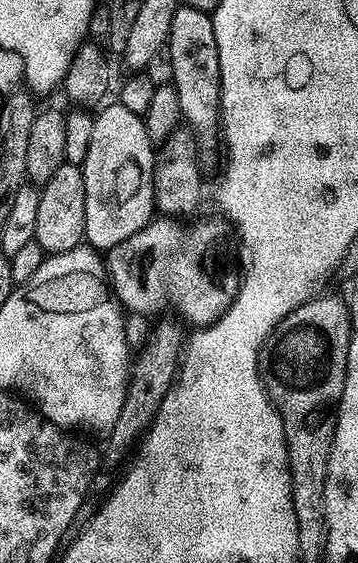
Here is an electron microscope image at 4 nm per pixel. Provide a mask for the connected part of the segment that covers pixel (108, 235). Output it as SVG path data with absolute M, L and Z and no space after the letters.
M118 101L104 104L94 118L92 141L83 160L85 179L86 242L100 251L112 249L148 224L155 213L153 142L145 131L142 116Z

